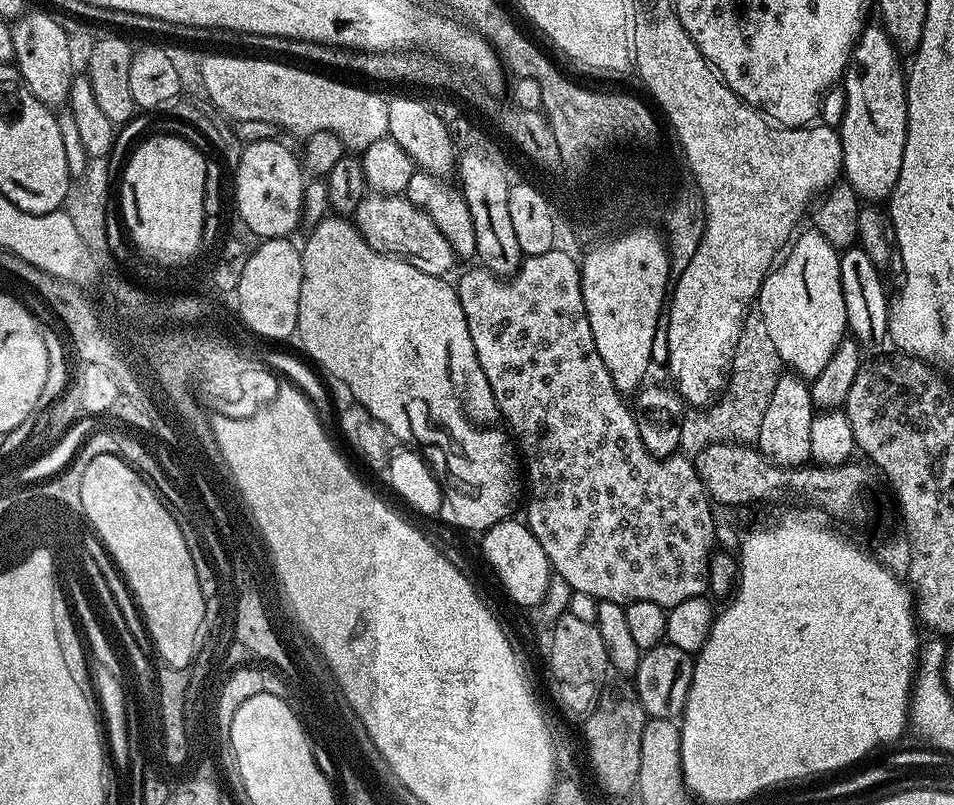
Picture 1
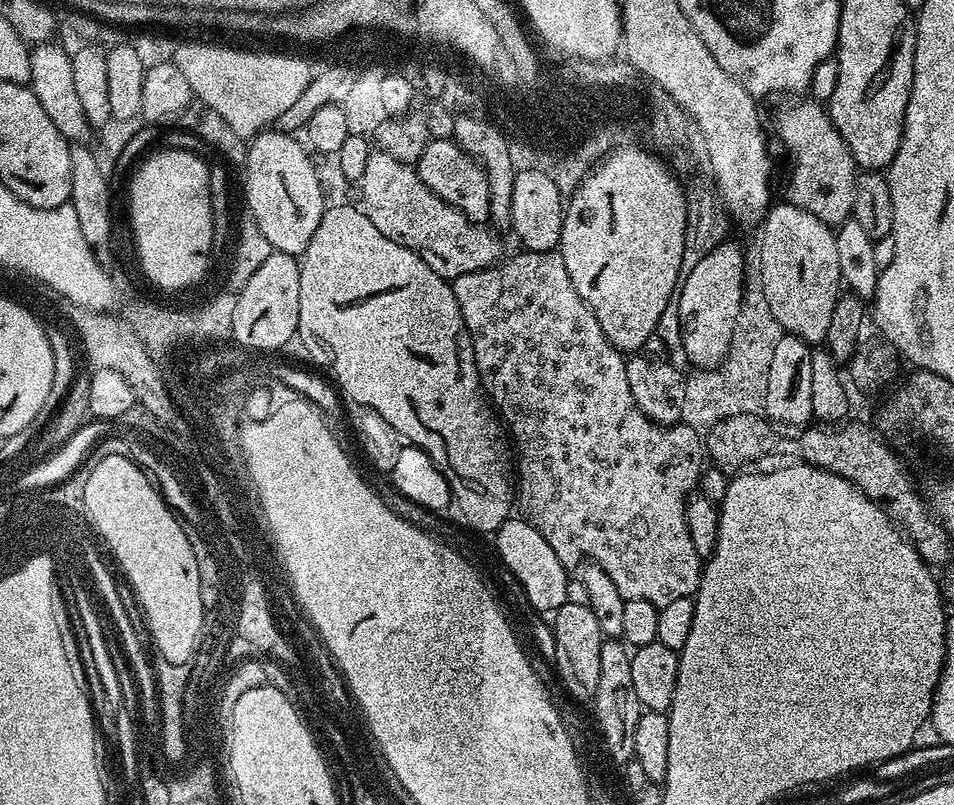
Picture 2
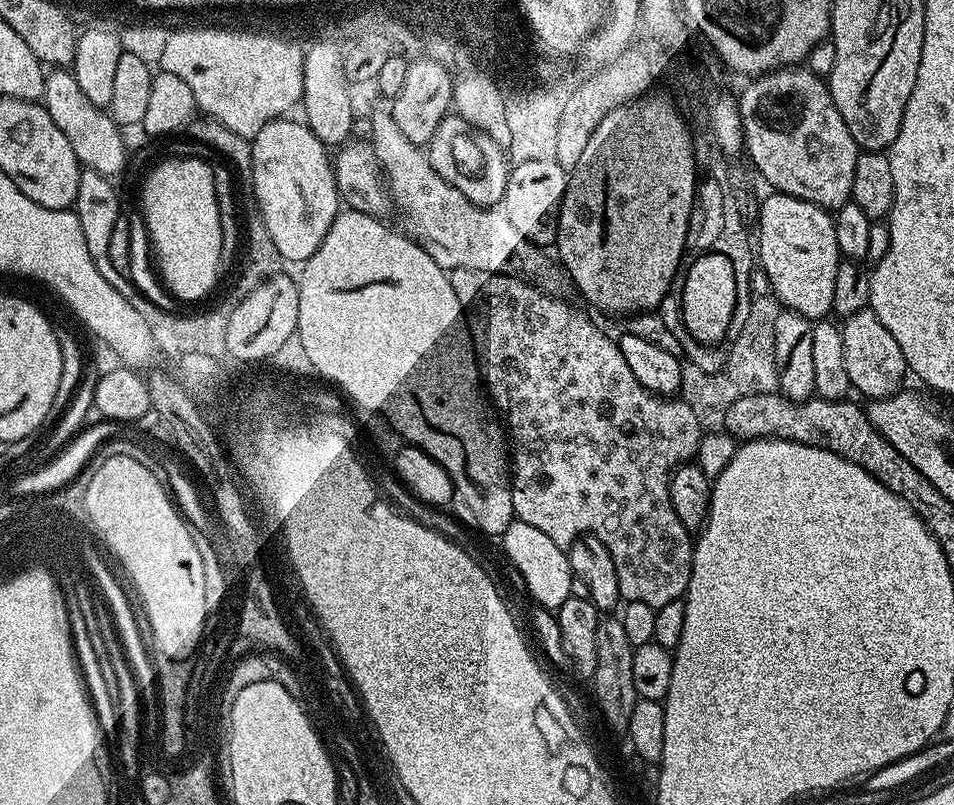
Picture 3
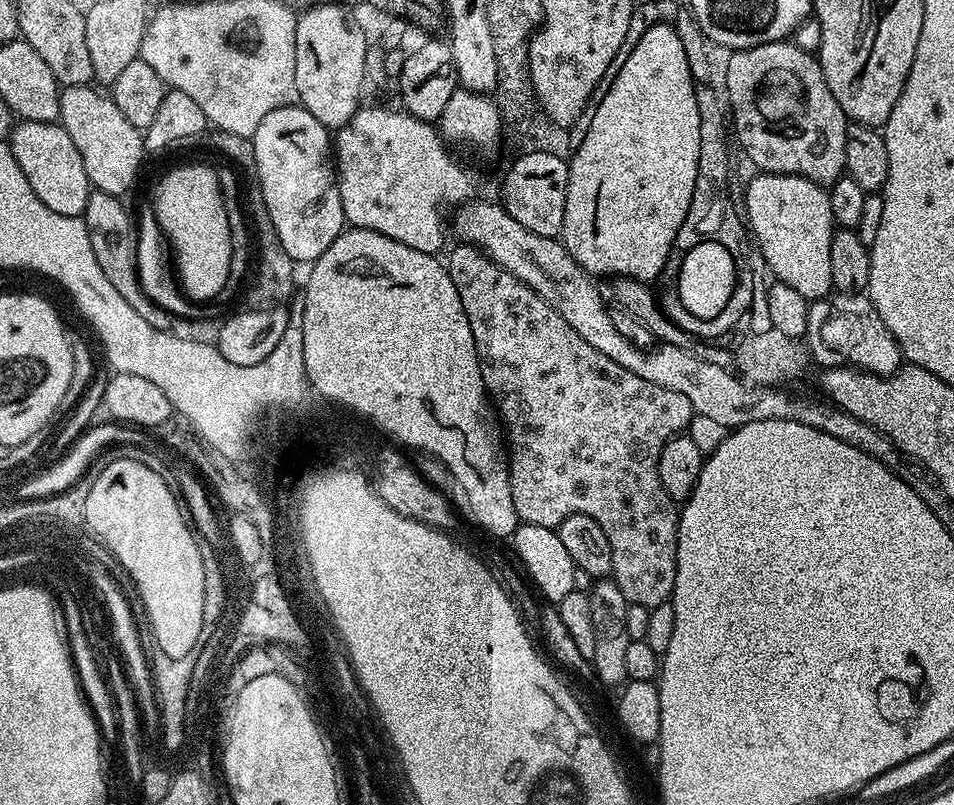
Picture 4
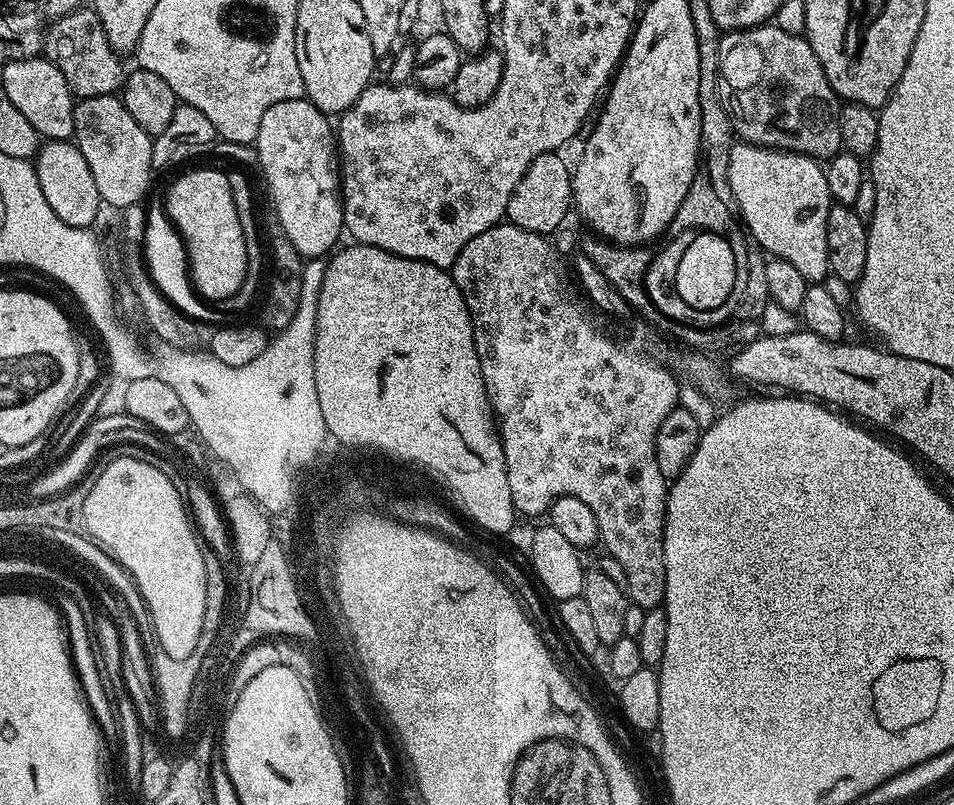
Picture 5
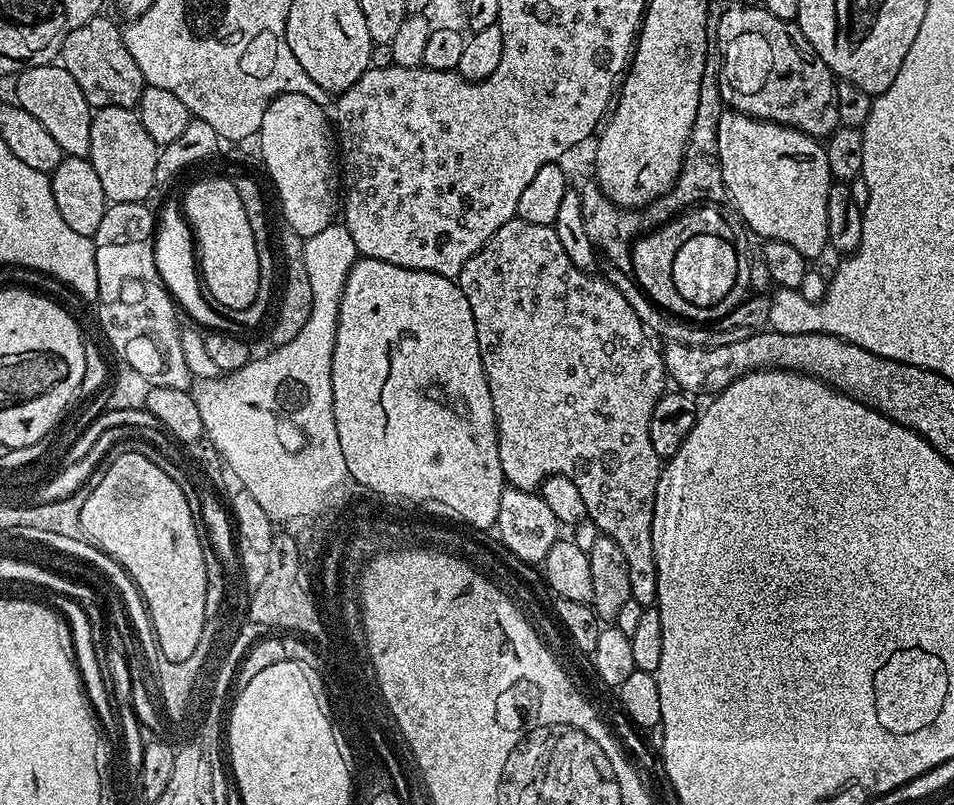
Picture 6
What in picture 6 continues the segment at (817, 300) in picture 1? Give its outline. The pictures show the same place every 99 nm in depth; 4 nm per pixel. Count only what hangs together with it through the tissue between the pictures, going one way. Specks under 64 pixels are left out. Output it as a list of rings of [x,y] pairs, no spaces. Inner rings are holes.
[[[725,110],[722,118],[718,118],[718,158],[731,203],[736,203],[750,231],[757,232],[764,240],[787,242],[798,250],[798,254],[809,258],[826,252],[826,194],[834,181],[826,162],[824,144],[817,137],[807,136],[797,128],[787,128],[769,120],[755,120],[741,112]]]

